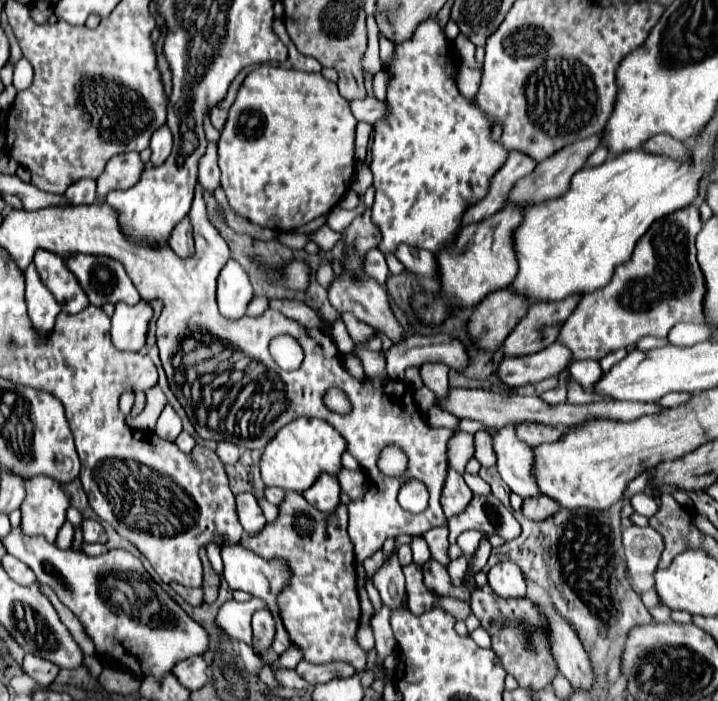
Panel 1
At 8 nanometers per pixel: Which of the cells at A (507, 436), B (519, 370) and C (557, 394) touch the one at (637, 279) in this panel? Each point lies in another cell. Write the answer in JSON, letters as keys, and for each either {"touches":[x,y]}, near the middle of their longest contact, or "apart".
{"A":"apart","B":{"touches":[567,347]},"C":"apart"}

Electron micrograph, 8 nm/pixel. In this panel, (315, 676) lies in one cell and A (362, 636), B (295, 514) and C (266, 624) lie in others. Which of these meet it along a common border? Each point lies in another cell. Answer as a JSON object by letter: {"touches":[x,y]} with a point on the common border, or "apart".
{"A":"apart","B":{"touches":[331,661]},"C":"apart"}

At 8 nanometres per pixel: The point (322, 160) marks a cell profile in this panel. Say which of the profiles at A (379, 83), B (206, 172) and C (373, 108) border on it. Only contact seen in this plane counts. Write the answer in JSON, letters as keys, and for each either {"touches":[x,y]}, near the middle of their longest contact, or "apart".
{"A":"apart","B":{"touches":[217,164]},"C":{"touches":[351,112]}}

